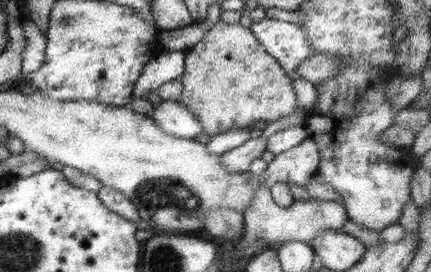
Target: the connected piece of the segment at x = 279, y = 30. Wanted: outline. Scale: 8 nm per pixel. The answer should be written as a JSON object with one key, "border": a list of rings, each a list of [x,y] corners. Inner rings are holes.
{"border":[[[265,17],[259,23],[253,23],[250,31],[292,79],[301,61],[314,54],[304,29],[293,23]]]}

